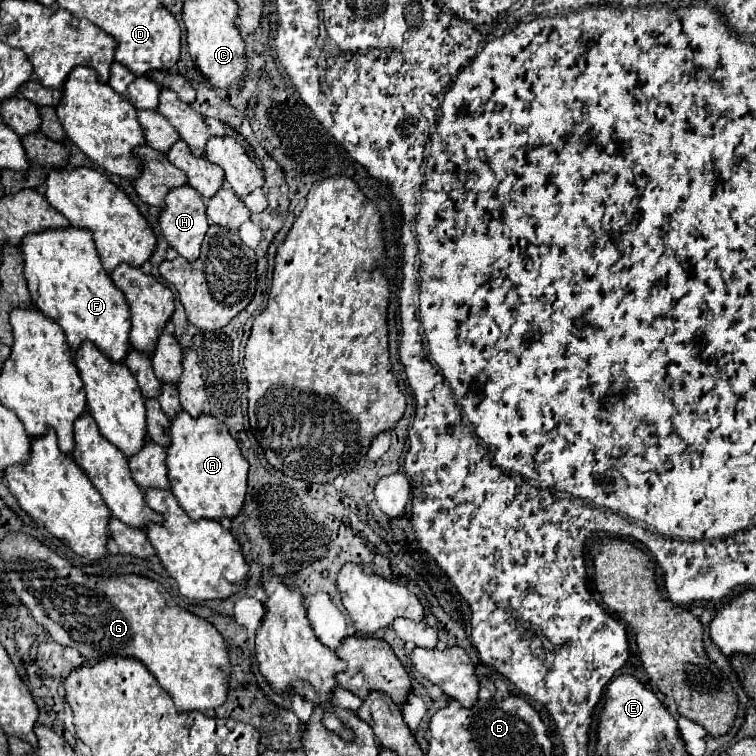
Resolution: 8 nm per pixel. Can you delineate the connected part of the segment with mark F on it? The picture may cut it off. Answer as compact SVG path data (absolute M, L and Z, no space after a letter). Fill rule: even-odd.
M69 226L63 230L31 234L23 238L21 252L25 260L25 278L35 308L65 330L71 350L77 350L85 340L89 340L109 360L125 360L131 348L131 312L125 296L105 272L91 232Z

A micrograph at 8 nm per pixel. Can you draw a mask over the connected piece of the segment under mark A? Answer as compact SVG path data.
M179 412L177 418L171 422L171 440L173 444L167 448L167 470L169 470L169 480L171 480L171 492L175 494L179 506L187 512L191 520L221 520L229 518L233 520L239 516L245 494L247 494L247 472L249 472L249 462L243 458L237 442L229 434L227 426L219 422L213 416L201 414L197 420L193 420L187 412Z

